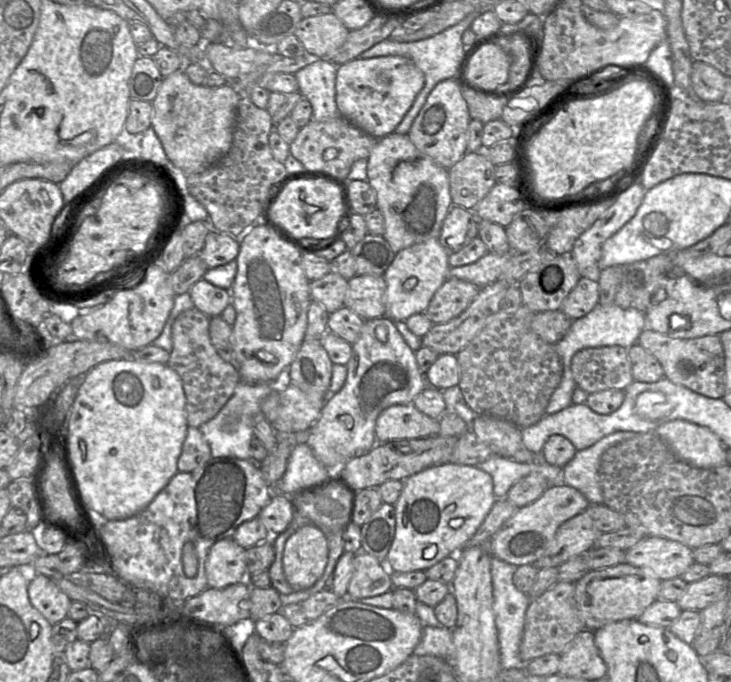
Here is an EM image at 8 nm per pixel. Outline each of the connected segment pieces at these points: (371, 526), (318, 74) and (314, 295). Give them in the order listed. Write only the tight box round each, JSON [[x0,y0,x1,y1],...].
[[361,503,395,562],[294,58,339,121],[310,272,348,314]]

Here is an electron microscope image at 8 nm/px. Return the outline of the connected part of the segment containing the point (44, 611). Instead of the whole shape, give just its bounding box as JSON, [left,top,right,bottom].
[28,573,72,625]

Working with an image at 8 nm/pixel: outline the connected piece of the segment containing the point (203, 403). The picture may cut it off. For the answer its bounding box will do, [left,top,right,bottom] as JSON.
[167,307,241,428]

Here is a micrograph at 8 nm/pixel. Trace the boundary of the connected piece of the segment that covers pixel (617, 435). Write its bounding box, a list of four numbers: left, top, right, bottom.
[561,431,636,504]

